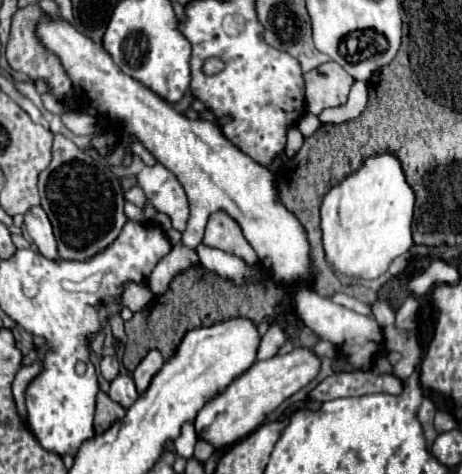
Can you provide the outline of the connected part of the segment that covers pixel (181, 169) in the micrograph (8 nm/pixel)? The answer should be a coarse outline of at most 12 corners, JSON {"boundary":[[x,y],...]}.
{"boundary":[[66,20],[38,24],[80,96],[176,174],[188,228],[150,274],[198,266],[224,210],[280,284],[310,242],[274,172],[126,76]]}

